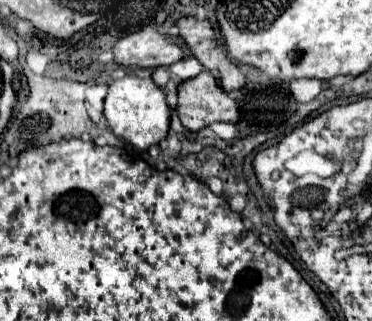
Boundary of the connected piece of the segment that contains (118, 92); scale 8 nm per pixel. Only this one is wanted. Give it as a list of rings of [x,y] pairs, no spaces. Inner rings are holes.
[[[126,74],[120,80],[114,80],[108,88],[108,96],[104,102],[104,116],[110,124],[110,130],[132,144],[134,148],[146,152],[150,146],[160,144],[170,126],[170,108],[166,104],[164,92],[154,84],[152,78],[138,78],[136,74]],[[136,88],[136,94],[134,94]]]

